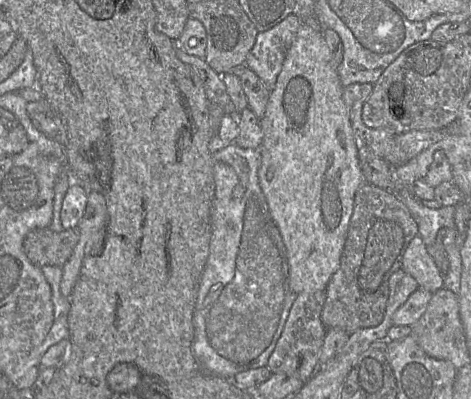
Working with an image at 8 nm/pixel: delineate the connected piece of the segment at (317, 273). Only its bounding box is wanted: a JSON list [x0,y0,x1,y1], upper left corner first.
[258,23,364,294]

